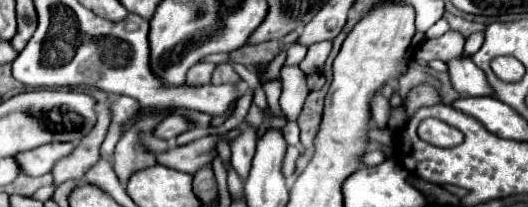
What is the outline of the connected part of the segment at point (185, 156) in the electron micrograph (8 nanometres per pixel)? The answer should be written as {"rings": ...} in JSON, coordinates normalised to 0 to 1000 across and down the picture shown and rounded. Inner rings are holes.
{"rings":[[[445,614],[430,643],[419,643],[419,652],[392,652],[373,681],[362,681],[354,700],[328,710],[313,739],[301,739],[297,778],[313,807],[324,807],[324,816],[335,816],[347,836],[369,836],[381,816],[381,797],[403,787],[403,768],[411,758],[411,691],[415,681],[438,691],[441,662],[453,662],[453,614]]]}

